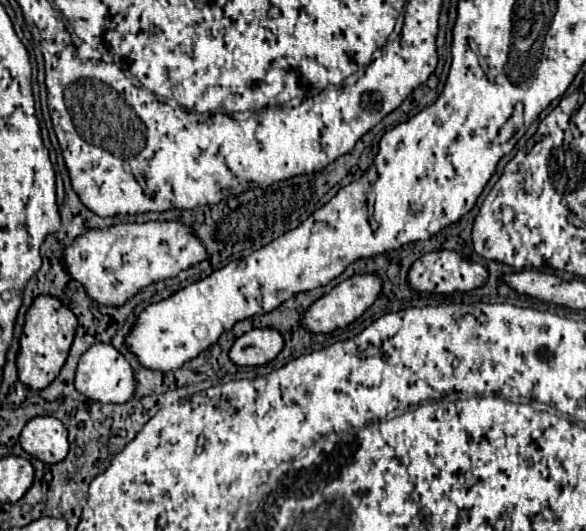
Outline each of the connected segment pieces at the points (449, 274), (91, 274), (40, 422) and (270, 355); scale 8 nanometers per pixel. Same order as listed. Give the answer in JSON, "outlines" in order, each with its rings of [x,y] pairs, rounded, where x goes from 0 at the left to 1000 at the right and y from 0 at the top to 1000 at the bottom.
{"outlines":[[[[737,473],[720,480],[696,514],[700,540],[710,548],[730,548],[730,552],[778,552],[778,548],[802,548],[812,540],[823,540],[833,529],[833,507],[819,495],[809,495],[802,488],[792,488],[778,473]]],[[[304,412],[198,420],[184,431],[164,427],[147,435],[147,443],[133,443],[133,450],[109,469],[113,514],[143,540],[154,563],[177,578],[208,578],[246,540],[294,525],[348,488],[355,488],[348,458],[331,443],[328,427]]],[[[58,785],[38,808],[34,838],[72,872],[102,872],[116,857],[116,812],[92,785]]],[[[430,620],[406,635],[392,657],[392,676],[403,687],[461,684],[485,653],[485,635],[471,620]]]]}

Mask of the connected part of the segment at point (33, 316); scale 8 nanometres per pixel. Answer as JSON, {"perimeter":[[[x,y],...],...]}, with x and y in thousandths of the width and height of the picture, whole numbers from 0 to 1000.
{"perimeter":[[[68,556],[55,571],[55,578],[44,589],[44,608],[38,620],[34,657],[27,672],[31,714],[38,718],[38,725],[68,736],[72,729],[82,729],[99,710],[99,699],[106,695],[106,684],[113,680],[113,669],[119,661],[126,623],[130,623],[130,597],[99,563]]]}

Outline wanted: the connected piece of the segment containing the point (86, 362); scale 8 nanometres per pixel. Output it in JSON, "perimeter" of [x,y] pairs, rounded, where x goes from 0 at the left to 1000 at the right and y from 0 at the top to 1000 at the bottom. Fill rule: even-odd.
{"perimeter":[[[164,646],[137,672],[126,725],[140,744],[147,744],[160,755],[171,755],[171,759],[215,759],[229,748],[235,718],[229,710],[229,699],[225,699],[218,676],[201,657],[195,657],[191,646]]]}

